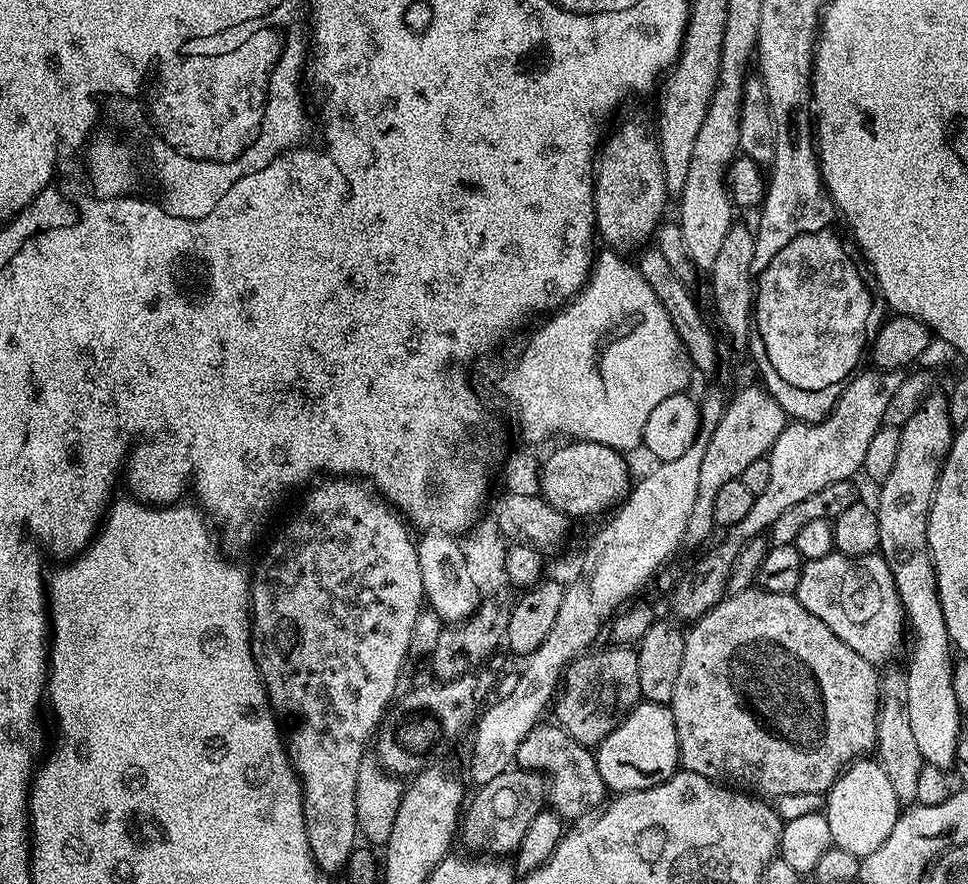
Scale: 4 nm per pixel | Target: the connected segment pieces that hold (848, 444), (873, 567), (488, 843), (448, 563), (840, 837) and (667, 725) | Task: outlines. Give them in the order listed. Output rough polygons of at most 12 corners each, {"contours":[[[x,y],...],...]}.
{"contours":[[[861,371],[824,419],[786,424],[750,514],[673,590],[695,622],[732,563],[802,498],[852,480],[905,377]],[[883,556],[809,560],[795,598],[881,666],[906,644]],[[513,766],[479,785],[462,816],[465,849],[515,853],[548,795]],[[426,528],[415,541],[427,607],[444,622],[473,616],[482,595],[461,541]],[[875,758],[826,793],[833,845],[861,858],[890,838],[902,805]],[[637,704],[594,755],[605,789],[680,768],[671,707]]]}

